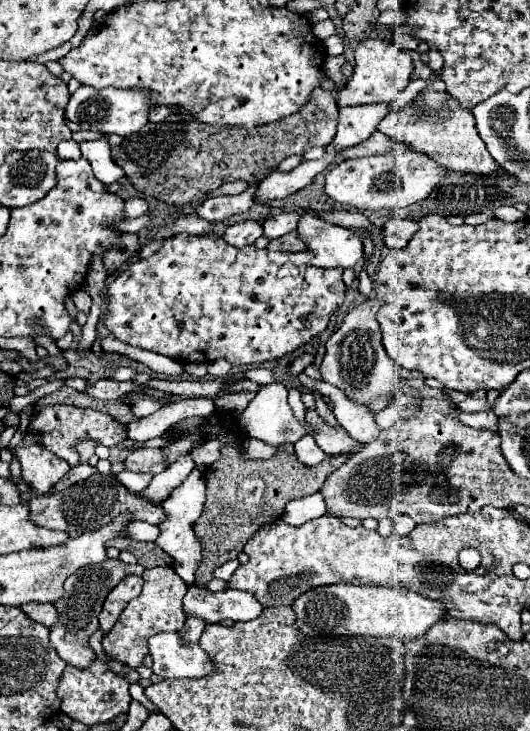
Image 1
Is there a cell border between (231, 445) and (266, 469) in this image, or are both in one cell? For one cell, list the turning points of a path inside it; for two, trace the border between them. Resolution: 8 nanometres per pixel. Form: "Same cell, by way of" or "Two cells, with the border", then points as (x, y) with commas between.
Same cell, by way of (249, 470)

